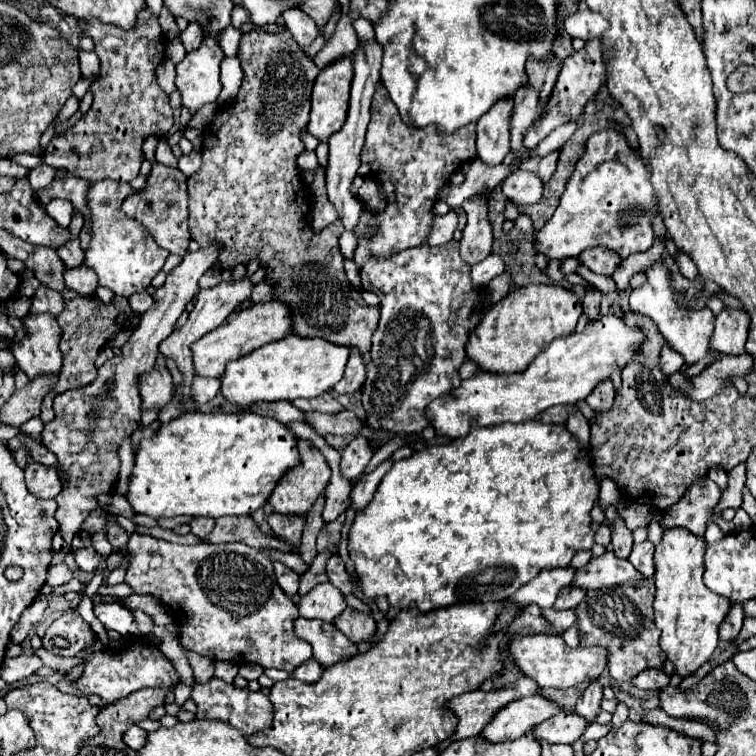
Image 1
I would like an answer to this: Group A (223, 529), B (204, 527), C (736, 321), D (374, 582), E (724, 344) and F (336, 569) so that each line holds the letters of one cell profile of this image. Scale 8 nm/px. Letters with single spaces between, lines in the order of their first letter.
A
B
C E
D
F

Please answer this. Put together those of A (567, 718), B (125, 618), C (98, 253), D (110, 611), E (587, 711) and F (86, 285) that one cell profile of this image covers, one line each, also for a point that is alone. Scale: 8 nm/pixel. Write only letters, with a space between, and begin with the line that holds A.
A
B D
C
E
F

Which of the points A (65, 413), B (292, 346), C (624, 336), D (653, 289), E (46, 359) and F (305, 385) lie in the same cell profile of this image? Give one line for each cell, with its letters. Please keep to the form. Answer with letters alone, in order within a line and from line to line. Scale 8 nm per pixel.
A
B F
C
D
E

